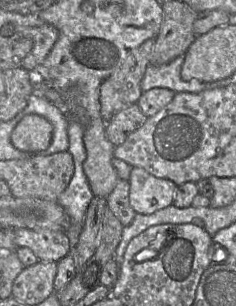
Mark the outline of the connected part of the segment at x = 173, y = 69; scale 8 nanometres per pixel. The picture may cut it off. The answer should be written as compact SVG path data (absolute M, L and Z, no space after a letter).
M178 56L169 63L155 65L149 63L141 80L141 90L146 92L152 88L167 88L175 93L199 93L206 90L206 83L197 79L185 81L181 77L184 56Z

